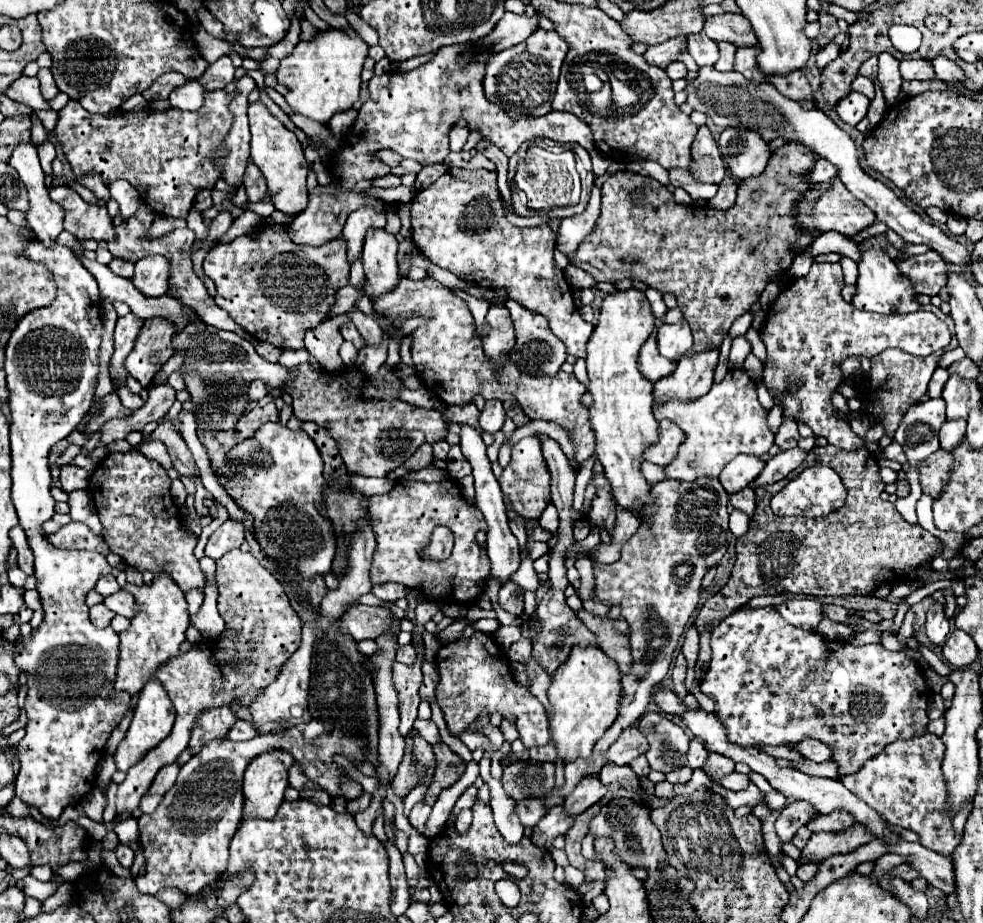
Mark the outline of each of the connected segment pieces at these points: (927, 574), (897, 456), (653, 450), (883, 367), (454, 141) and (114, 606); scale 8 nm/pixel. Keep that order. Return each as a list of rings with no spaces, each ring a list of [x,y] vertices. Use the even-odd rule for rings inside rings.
[[[834,445],[826,447],[814,447],[800,467],[790,473],[790,477],[796,477],[806,468],[818,465],[832,467],[842,483],[848,487],[848,501],[844,503],[842,509],[830,513],[828,517],[818,517],[818,519],[806,519],[806,517],[778,517],[770,509],[770,499],[774,497],[776,491],[780,491],[790,479],[782,479],[770,485],[756,487],[756,513],[752,515],[750,529],[744,537],[738,539],[736,543],[736,565],[732,571],[730,581],[726,587],[722,587],[716,595],[712,595],[700,609],[696,627],[698,631],[706,627],[716,627],[724,617],[730,615],[730,611],[742,607],[750,597],[756,595],[782,595],[782,593],[794,593],[794,595],[870,595],[876,587],[880,585],[890,585],[892,587],[900,583],[916,583],[920,581],[922,585],[936,583],[940,579],[952,581],[956,575],[950,571],[938,573],[930,569],[930,563],[934,557],[944,553],[944,541],[928,533],[924,527],[918,523],[912,525],[902,519],[902,515],[896,511],[894,503],[882,501],[880,493],[884,491],[884,483],[878,477],[878,463],[876,457],[868,449],[858,449],[858,451],[842,451],[834,449]]]
[[[892,441],[892,443],[884,449],[884,455],[886,455],[886,459],[898,461],[898,463],[906,463],[906,455],[904,455],[902,447],[900,447],[896,441]]]
[[[664,419],[658,427],[658,441],[644,449],[644,459],[664,467],[678,451],[678,443],[682,443],[682,431],[672,421]]]
[[[940,310],[940,317],[948,324],[950,331],[953,332],[952,340],[948,346],[927,357],[908,355],[908,353],[898,351],[898,349],[886,349],[886,351],[882,351],[880,355],[876,355],[876,357],[870,359],[872,367],[870,367],[868,375],[866,375],[866,377],[860,381],[860,385],[856,387],[858,397],[862,399],[862,411],[870,409],[872,405],[878,405],[878,407],[884,409],[884,419],[882,419],[882,423],[884,423],[886,435],[888,435],[890,439],[894,437],[894,431],[896,431],[900,419],[904,417],[904,413],[906,413],[912,405],[916,405],[916,403],[920,401],[920,397],[928,391],[928,381],[930,381],[930,377],[932,377],[932,373],[934,373],[936,365],[938,365],[938,357],[941,357],[946,351],[959,346],[958,340],[954,335],[954,323],[951,316],[945,315]]]
[[[454,125],[450,129],[450,149],[452,151],[460,151],[464,147],[468,139],[468,127],[460,127],[460,125]]]
[[[120,589],[118,593],[112,593],[108,597],[104,597],[104,605],[110,611],[114,611],[118,615],[124,615],[128,619],[130,619],[130,615],[134,615],[134,611],[138,611],[138,605],[134,603],[134,597],[128,591],[124,591],[124,589]]]

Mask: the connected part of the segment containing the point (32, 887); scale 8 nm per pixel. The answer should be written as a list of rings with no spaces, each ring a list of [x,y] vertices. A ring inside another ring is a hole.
[[[30,875],[23,880],[25,883],[23,888],[24,895],[27,897],[36,897],[36,899],[42,899],[42,901],[48,899],[50,895],[54,895],[60,885],[64,885],[64,881],[58,881],[58,879],[48,881],[48,883],[42,883],[42,881],[36,881],[36,879],[30,877]]]

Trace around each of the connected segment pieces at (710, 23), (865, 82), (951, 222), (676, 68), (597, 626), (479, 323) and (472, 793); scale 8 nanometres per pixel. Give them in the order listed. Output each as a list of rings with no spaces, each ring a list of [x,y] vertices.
[[[720,13],[706,17],[704,33],[714,41],[730,41],[736,47],[756,45],[754,31],[750,31],[750,23],[746,23],[746,19],[742,19],[742,15],[738,13]]]
[[[858,75],[851,84],[852,90],[858,91],[872,100],[875,97],[875,89],[872,81],[862,75]]]
[[[954,213],[948,215],[946,225],[948,225],[948,229],[950,229],[952,235],[962,235],[966,231],[966,219],[960,217],[960,215],[954,215]]]
[[[673,62],[671,63],[666,69],[666,74],[668,77],[674,81],[677,79],[685,78],[687,74],[687,68],[684,63],[682,62]]]
[[[578,611],[578,617],[586,623],[586,627],[592,627],[592,631],[598,635],[600,649],[618,663],[620,671],[622,673],[630,671],[630,659],[632,659],[632,655],[630,655],[628,639],[624,639],[620,633],[616,633],[608,619],[594,617],[588,611]]]
[[[454,291],[454,293],[462,295],[464,299],[468,299],[468,307],[470,307],[470,311],[472,311],[472,315],[474,315],[476,331],[478,331],[478,335],[482,337],[482,333],[484,333],[484,327],[486,327],[486,313],[488,313],[488,309],[490,309],[490,301],[476,299],[476,297],[472,297],[472,295],[466,295],[464,291]]]
[[[473,784],[471,785],[456,801],[451,814],[457,816],[459,812],[465,807],[470,808],[474,805],[477,798],[478,788]]]

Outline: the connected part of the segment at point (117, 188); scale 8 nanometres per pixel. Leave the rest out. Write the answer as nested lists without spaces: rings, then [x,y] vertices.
[[[122,179],[110,181],[108,189],[110,189],[110,197],[116,199],[118,205],[120,205],[122,221],[128,221],[136,213],[136,209],[140,207],[140,203],[142,203],[138,191],[128,181],[122,181]]]

